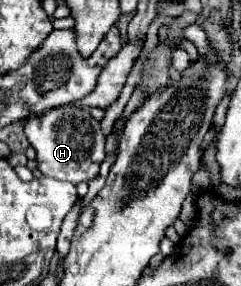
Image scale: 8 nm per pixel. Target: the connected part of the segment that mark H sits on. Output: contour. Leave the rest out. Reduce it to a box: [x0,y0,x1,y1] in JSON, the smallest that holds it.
[24,105,104,185]

